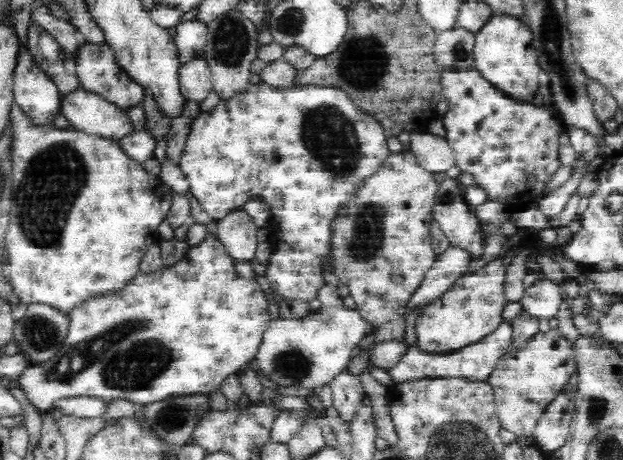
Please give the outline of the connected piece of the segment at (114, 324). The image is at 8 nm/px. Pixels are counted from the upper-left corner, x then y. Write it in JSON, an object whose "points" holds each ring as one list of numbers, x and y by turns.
{"points":[[207,231,205,238,199,244,190,246,188,254,175,264,162,265,162,268,150,274,139,273,128,288,115,296,101,296,101,298,93,298,93,300,81,304,79,308,75,308,73,312,69,313,71,326,69,326,69,334,67,334,67,341,63,349,53,359,43,362,39,366,29,366,25,369,21,377,18,378,21,389,42,414,51,412,51,401,61,397,88,396,102,400,107,404,115,402,115,400,128,400,138,405,147,401,163,400,163,398,175,393,196,393,219,389,222,382,229,376,233,376,244,362,254,359,257,350,259,350,259,344,261,344,263,331,269,326,271,320,269,317,270,300,267,298,263,286,255,279,249,280,249,278,239,276,233,261,227,256,218,235]]}

